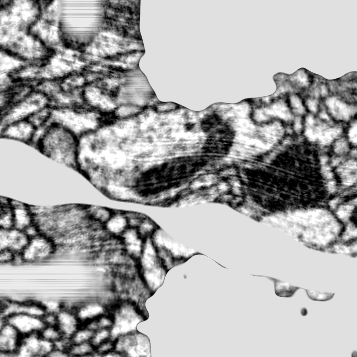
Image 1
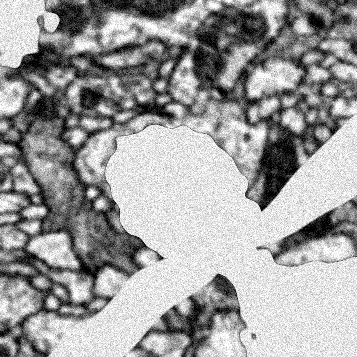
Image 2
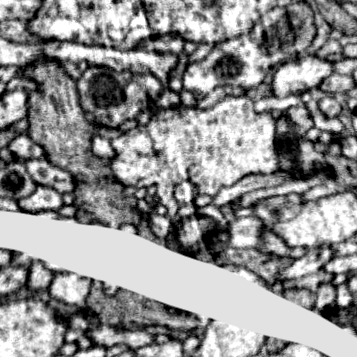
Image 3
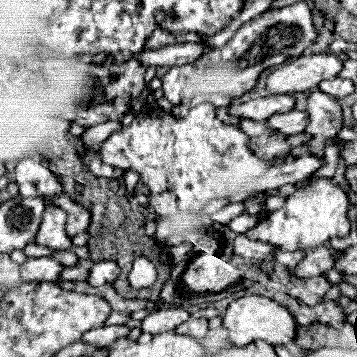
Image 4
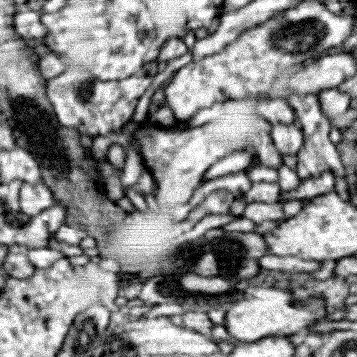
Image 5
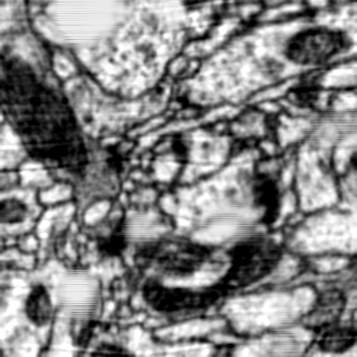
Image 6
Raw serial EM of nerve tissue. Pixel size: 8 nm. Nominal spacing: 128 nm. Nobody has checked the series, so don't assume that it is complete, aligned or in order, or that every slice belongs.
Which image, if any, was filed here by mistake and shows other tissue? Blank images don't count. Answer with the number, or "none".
none

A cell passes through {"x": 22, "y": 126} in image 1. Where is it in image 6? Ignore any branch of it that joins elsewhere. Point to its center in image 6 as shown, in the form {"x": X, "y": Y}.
{"x": 34, "y": 174}

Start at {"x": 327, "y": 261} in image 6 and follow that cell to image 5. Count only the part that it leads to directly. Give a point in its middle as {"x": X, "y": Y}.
{"x": 281, "y": 264}

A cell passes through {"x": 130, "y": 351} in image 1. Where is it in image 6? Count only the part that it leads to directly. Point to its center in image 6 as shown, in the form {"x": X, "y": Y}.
{"x": 194, "y": 328}

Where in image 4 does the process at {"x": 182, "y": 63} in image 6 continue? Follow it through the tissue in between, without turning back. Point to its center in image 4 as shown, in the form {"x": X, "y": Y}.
{"x": 160, "y": 39}

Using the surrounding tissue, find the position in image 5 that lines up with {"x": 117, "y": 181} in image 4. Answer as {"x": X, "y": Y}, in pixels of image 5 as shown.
{"x": 120, "y": 207}

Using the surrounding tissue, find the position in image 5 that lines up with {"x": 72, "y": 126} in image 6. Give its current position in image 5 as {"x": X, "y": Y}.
{"x": 57, "y": 118}

